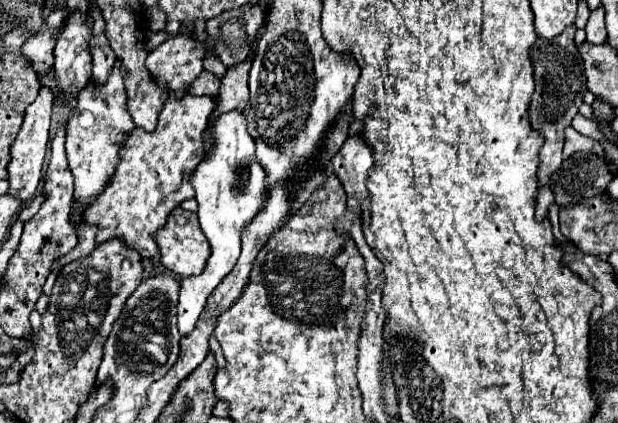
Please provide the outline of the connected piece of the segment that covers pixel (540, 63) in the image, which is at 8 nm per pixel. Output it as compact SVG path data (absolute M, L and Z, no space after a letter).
M569 26L563 34L557 38L545 40L537 38L533 44L533 50L529 50L529 58L533 62L533 80L535 80L535 92L529 102L529 124L533 124L533 130L543 134L543 148L539 154L539 186L541 190L537 192L539 206L551 202L551 190L549 190L549 174L559 170L561 166L561 142L563 142L563 130L571 126L573 116L577 114L577 108L583 104L583 94L587 90L585 86L585 72L583 72L583 62L575 46L575 30L577 26Z

